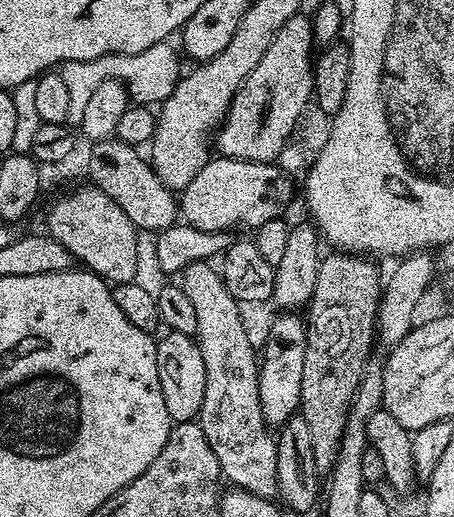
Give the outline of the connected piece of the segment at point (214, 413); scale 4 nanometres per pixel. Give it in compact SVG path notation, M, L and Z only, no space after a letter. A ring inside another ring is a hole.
M196 261L186 267L179 277L179 284L185 290L187 299L191 299L191 304L195 306L195 340L201 347L203 363L207 367L207 395L203 395L199 424L203 427L203 435L207 435L207 443L211 443L211 451L215 451L215 459L219 459L222 478L226 482L229 480L230 486L273 499L278 496L277 443L259 403L259 357L255 349L253 353L253 341L245 330L245 321L241 318L242 306L231 295L231 291L227 291L220 272L211 266L209 261Z

